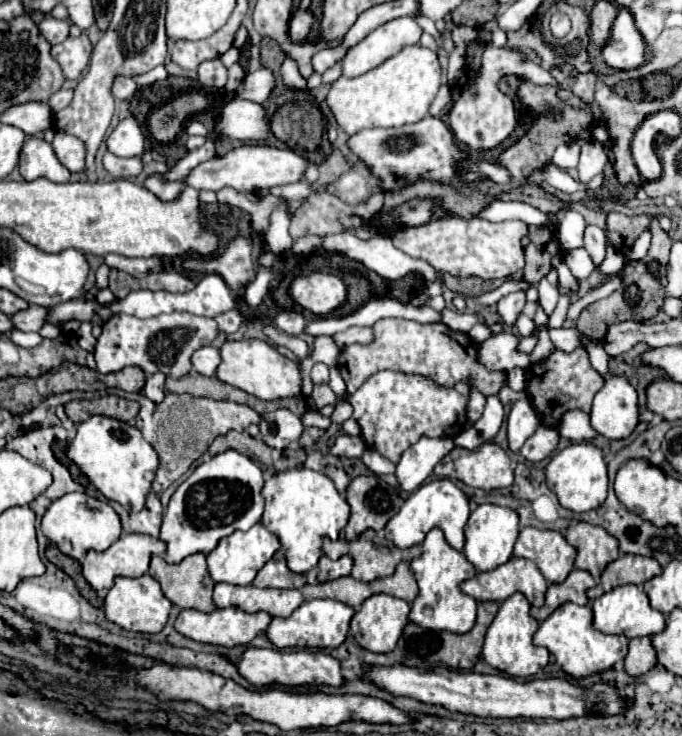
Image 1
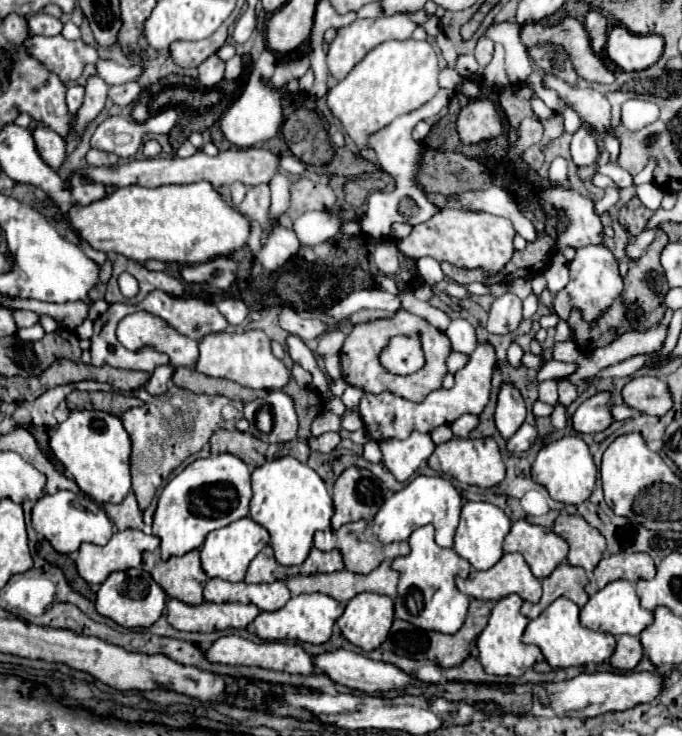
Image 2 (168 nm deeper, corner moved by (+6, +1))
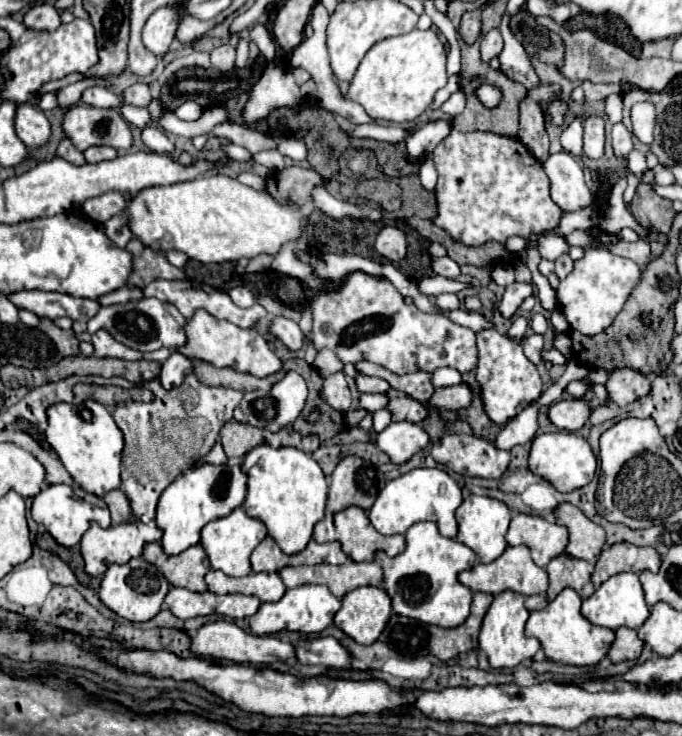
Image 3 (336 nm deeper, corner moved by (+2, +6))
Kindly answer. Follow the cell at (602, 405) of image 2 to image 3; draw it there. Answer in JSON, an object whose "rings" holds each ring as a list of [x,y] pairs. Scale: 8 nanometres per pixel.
{"rings":[[[577,399],[577,401],[553,403],[547,411],[547,417],[559,429],[579,431],[589,421],[589,413],[591,413],[591,407],[583,399]]]}

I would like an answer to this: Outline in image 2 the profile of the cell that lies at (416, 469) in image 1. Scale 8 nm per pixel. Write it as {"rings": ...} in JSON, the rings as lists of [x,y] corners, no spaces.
{"rings":[[[413,432],[405,440],[385,440],[379,444],[383,452],[383,464],[389,468],[389,472],[399,480],[409,480],[423,462],[429,460],[429,456],[435,450],[435,442],[431,440],[431,434]]]}

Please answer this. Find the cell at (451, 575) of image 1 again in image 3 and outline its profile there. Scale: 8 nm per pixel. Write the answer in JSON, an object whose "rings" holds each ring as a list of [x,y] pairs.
{"rings":[[[415,523],[405,533],[407,547],[397,557],[375,553],[375,561],[383,565],[383,591],[391,597],[391,607],[397,615],[417,619],[437,627],[459,627],[469,617],[473,591],[459,583],[457,575],[477,563],[477,555],[455,539],[439,535],[435,523]]]}

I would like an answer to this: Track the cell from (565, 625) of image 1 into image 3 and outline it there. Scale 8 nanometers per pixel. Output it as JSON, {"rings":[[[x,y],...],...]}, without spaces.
{"rings":[[[563,589],[545,609],[533,611],[525,625],[525,633],[529,637],[539,639],[547,659],[565,665],[597,665],[609,651],[615,633],[607,627],[599,627],[589,623],[581,615],[581,597],[573,589]]]}

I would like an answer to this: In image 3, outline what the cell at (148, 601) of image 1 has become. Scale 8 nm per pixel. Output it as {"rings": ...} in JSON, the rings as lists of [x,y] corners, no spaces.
{"rings":[[[131,559],[125,565],[111,565],[105,571],[99,587],[99,599],[127,621],[149,621],[159,613],[167,591],[167,579],[153,565],[145,563],[143,559]]]}

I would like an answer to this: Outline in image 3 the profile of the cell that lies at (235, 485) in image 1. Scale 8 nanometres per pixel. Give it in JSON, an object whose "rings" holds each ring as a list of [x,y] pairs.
{"rings":[[[199,465],[179,475],[159,497],[157,503],[157,527],[163,531],[161,547],[167,555],[179,555],[181,551],[201,541],[201,529],[213,521],[229,515],[237,509],[247,495],[247,477],[239,465]]]}

